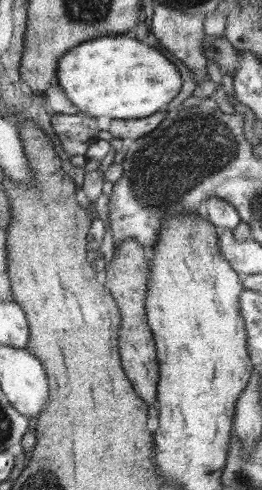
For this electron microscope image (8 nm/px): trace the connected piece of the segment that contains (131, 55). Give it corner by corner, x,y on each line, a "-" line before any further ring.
118,35
100,37
72,47
59,61
58,84
68,99
78,107
82,115
90,117
111,117
111,119
142,119
166,109
172,97
178,95
182,87
180,71
156,49
142,45
138,39

